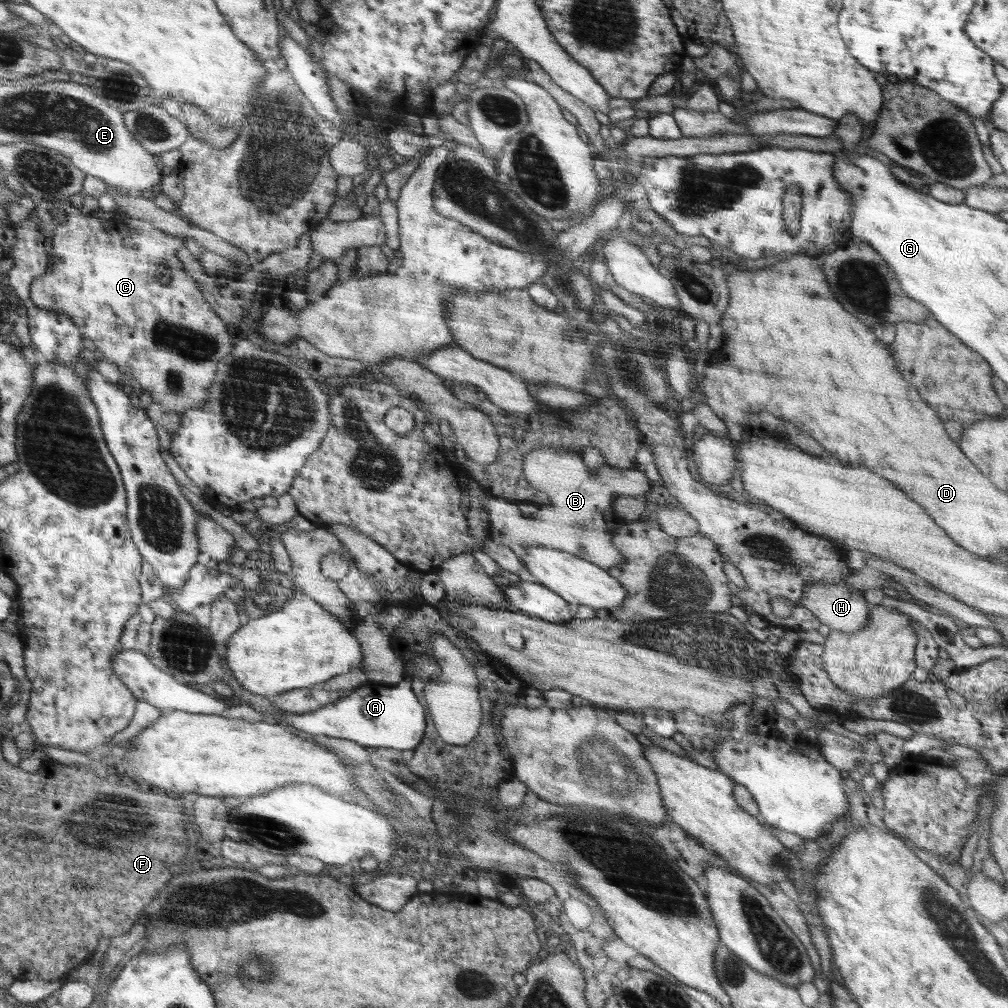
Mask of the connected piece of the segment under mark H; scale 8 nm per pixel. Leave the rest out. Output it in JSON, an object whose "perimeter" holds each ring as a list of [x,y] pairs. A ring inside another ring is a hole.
{"perimeter":[[[812,583],[804,592],[802,605],[810,608],[819,622],[828,625],[831,630],[855,633],[870,624],[871,604],[864,599],[860,590],[854,590],[845,584]]]}

